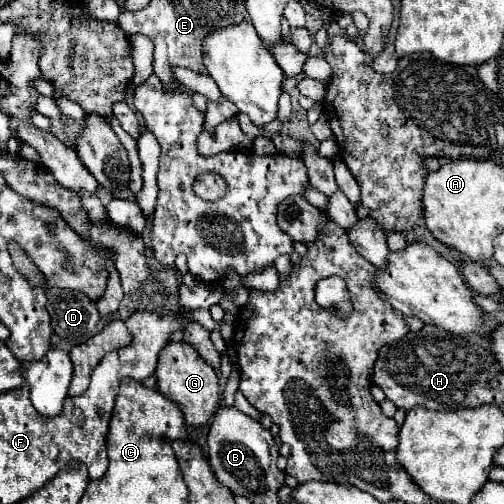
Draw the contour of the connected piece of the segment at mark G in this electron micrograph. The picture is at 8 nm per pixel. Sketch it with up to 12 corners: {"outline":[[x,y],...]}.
{"outline":[[186,342],[158,354],[156,388],[188,426],[204,426],[222,394],[216,370]]}

